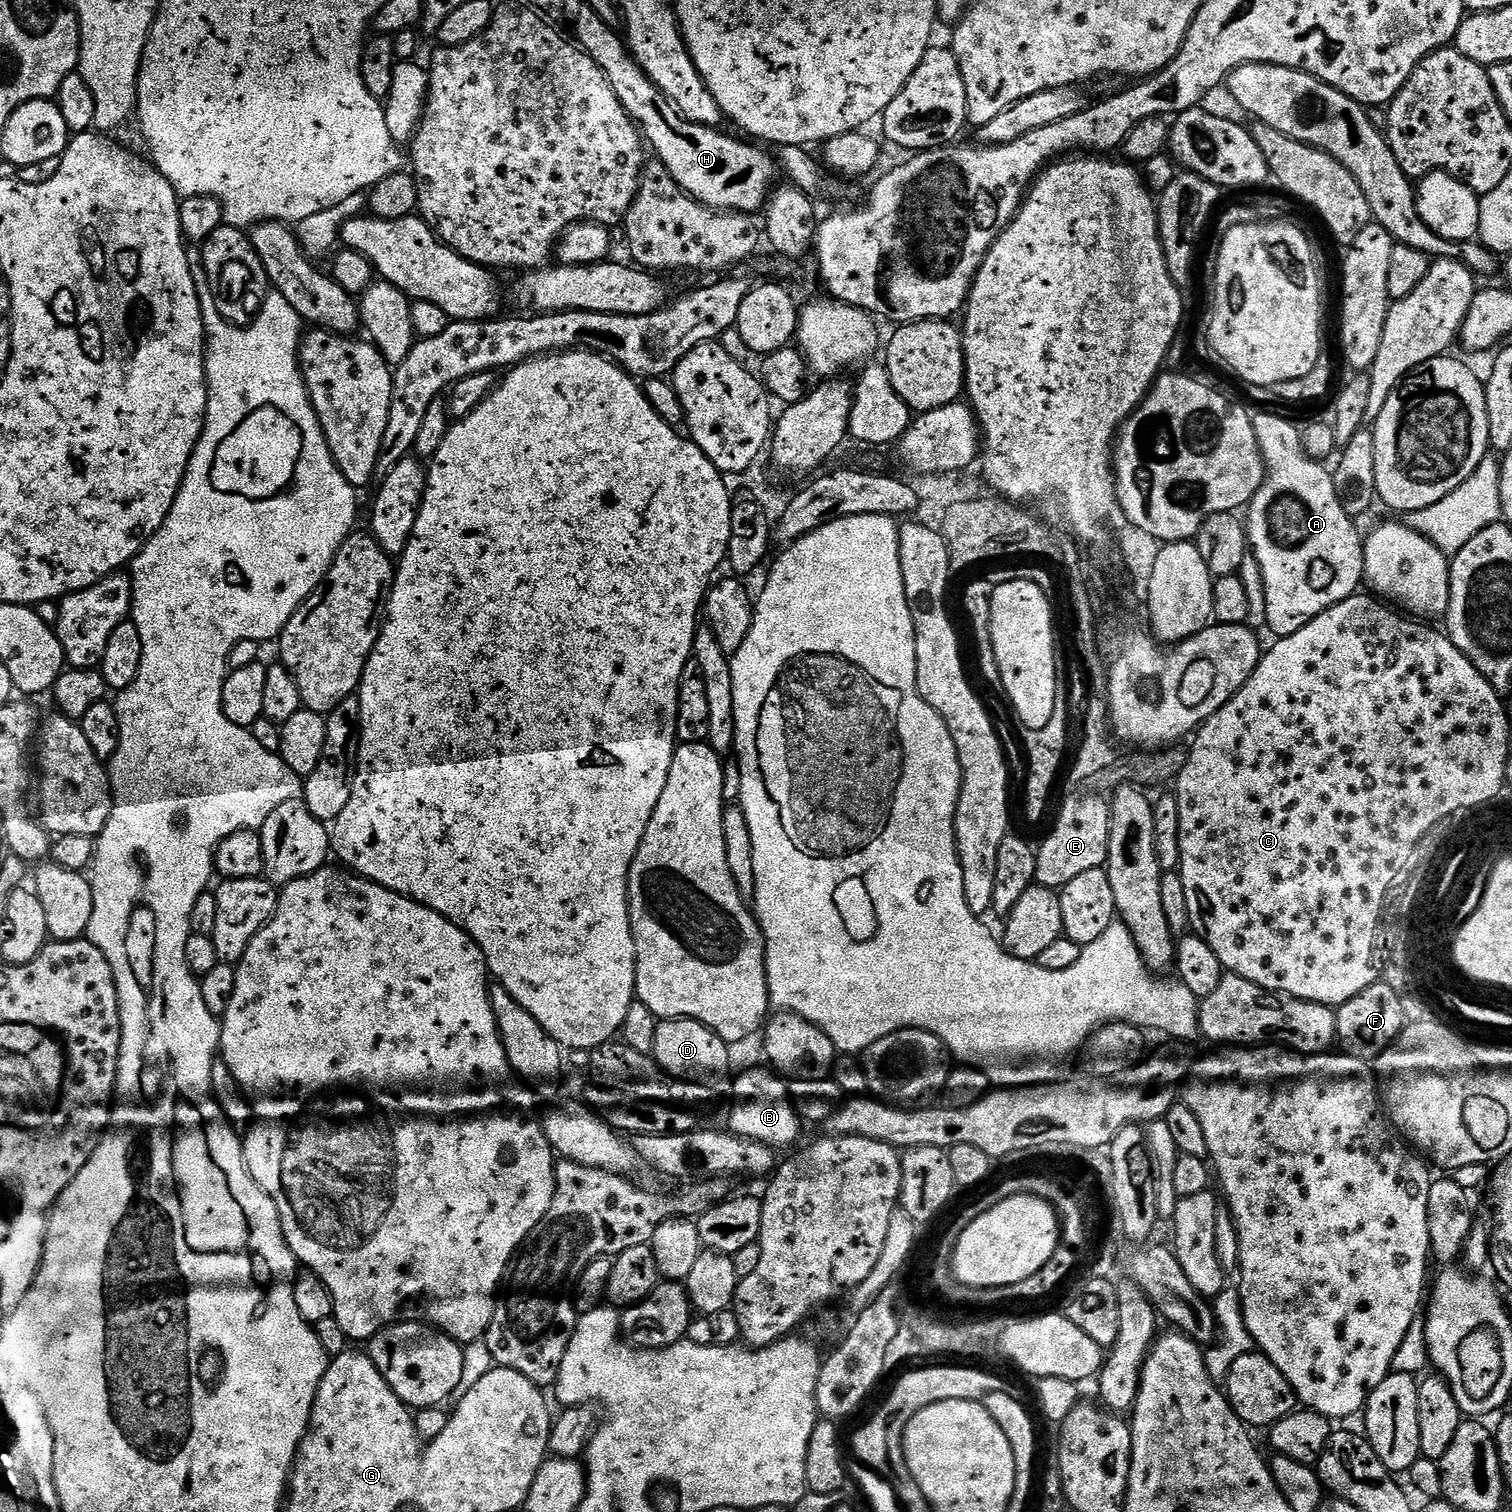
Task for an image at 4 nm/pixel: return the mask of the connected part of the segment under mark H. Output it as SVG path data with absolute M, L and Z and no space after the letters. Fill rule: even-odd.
M584 10L576 20L575 39L579 47L598 62L602 74L606 74L610 86L614 86L614 94L618 94L618 102L622 102L626 114L636 121L651 151L652 148L656 151L653 152L655 159L661 160L666 170L670 170L681 190L707 208L718 212L759 213L778 184L775 159L769 153L767 156L763 147L747 139L735 140L719 132L719 127L690 122L685 118L678 106L674 106L674 102L670 102L670 98L666 98L666 94L650 82L647 74L640 69L640 63L629 52L621 33L619 36L616 30L595 12Z

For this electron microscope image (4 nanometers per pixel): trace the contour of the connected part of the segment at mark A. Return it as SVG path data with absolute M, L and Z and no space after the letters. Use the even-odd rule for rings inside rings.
M1255 412L1251 413L1252 425L1254 426L1254 434L1258 438L1258 446L1260 452L1264 456L1264 466L1269 473L1284 472L1284 508L1256 508L1252 506L1247 509L1246 527L1248 530L1248 547L1251 555L1255 556L1258 566L1262 570L1262 578L1264 579L1264 589L1266 590L1266 625L1267 631L1273 632L1273 637L1279 638L1289 636L1298 630L1302 630L1302 626L1306 626L1312 621L1314 616L1322 614L1328 608L1333 608L1335 604L1342 603L1349 596L1357 591L1356 588L1362 584L1364 580L1364 540L1359 530L1356 528L1356 521L1353 517L1348 516L1346 510L1342 508L1340 500L1337 498L1336 490L1333 484L1332 472L1323 463L1312 460L1307 454L1305 441L1302 439L1302 432L1295 428L1288 420L1283 420L1280 416L1275 416L1272 412Z

